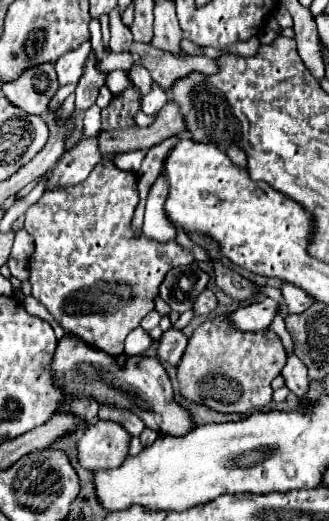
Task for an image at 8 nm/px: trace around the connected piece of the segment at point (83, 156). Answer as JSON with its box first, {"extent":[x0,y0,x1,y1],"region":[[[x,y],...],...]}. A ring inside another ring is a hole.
{"extent":[48,137,102,189],"region":[[[96,137],[82,139],[74,147],[66,149],[52,169],[52,177],[48,181],[48,189],[52,187],[68,187],[76,185],[90,175],[90,171],[100,163],[102,155],[98,151]]]}

